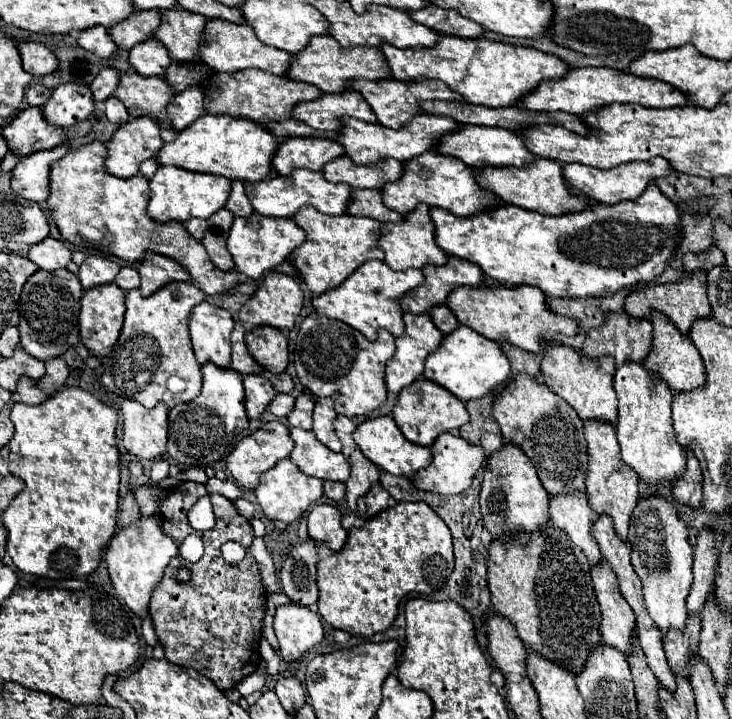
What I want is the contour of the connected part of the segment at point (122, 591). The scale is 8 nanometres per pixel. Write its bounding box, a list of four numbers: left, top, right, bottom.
[104,516,178,616]

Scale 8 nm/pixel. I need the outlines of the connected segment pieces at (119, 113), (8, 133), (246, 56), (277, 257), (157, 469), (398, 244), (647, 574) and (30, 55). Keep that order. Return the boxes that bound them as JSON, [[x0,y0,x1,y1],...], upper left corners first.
[[104,96,130,124],[2,106,66,154],[200,20,294,76],[228,214,306,280],[150,458,170,478],[380,206,448,270],[628,498,692,636],[18,42,60,76]]

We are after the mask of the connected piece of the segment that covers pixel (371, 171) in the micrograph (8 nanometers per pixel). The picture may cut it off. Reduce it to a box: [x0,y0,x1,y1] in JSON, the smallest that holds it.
[322,156,404,188]

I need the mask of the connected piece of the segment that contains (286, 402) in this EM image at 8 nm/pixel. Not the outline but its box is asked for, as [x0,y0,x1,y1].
[270,394,294,416]

